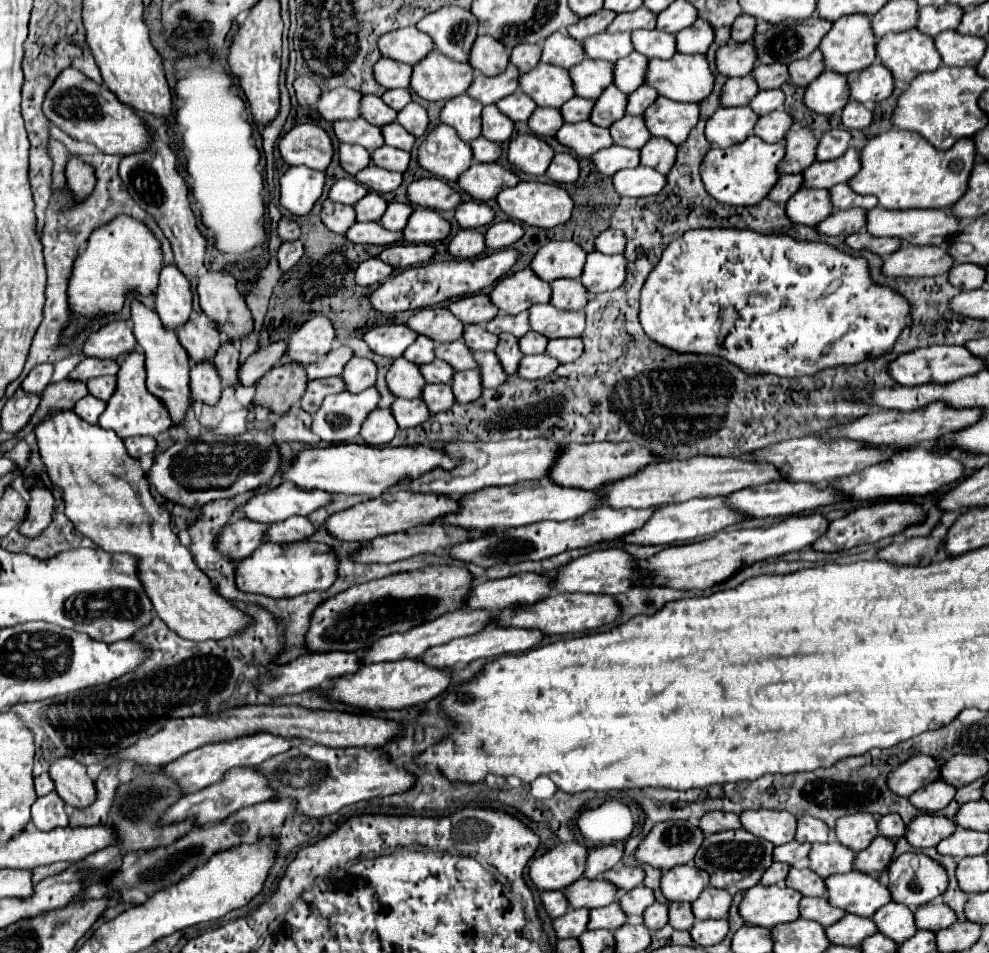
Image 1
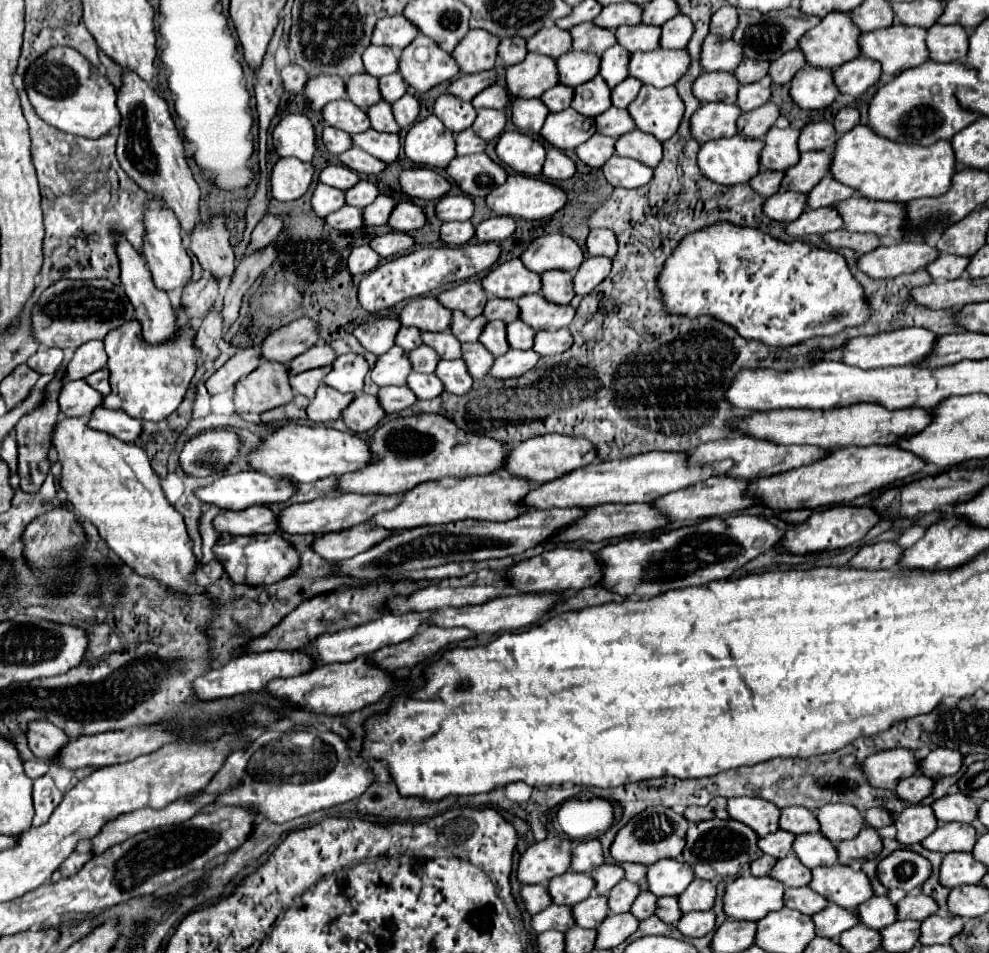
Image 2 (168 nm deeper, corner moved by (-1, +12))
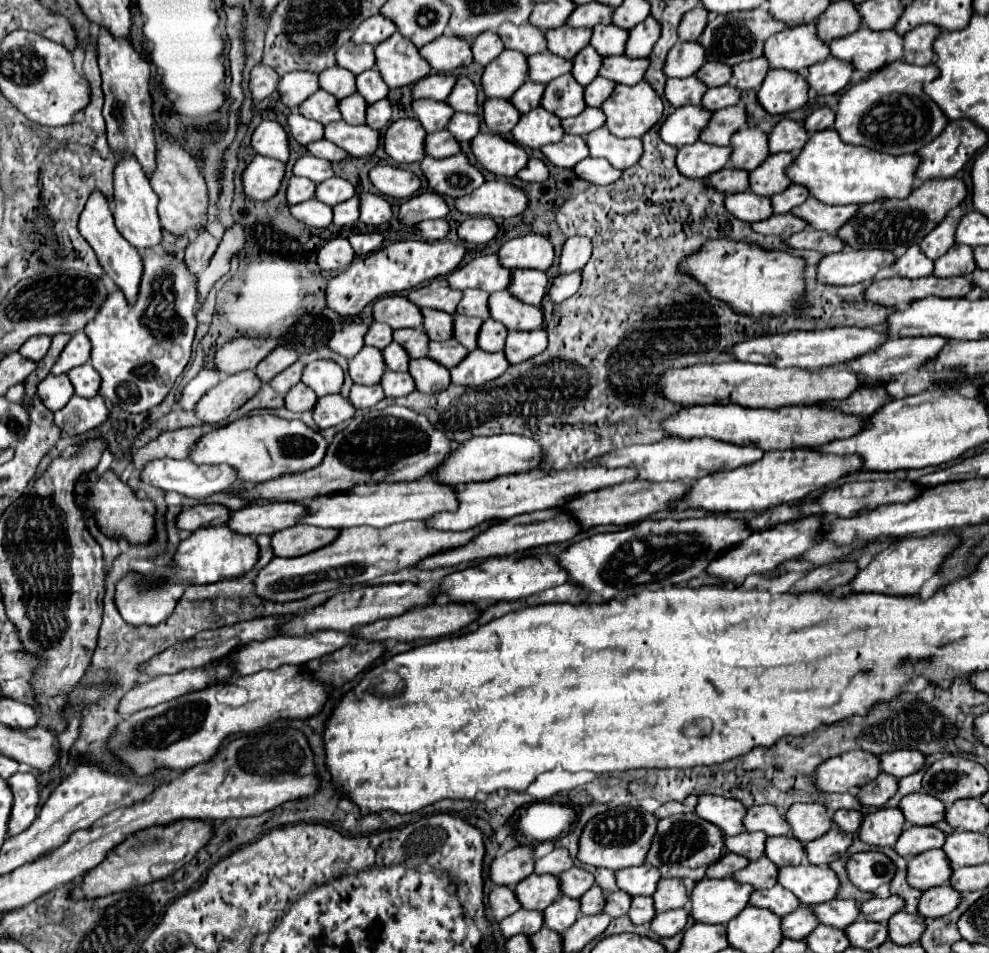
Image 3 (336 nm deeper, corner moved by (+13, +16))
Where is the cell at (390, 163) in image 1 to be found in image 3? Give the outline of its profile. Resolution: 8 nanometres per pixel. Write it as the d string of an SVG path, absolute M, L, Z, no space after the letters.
M344 120L326 126L324 138L344 148L350 156L366 158L372 156L380 144L380 132L370 126L350 126Z

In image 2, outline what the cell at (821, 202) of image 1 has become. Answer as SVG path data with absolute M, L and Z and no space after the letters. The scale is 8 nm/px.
M776 192L774 196L766 198L762 204L762 212L782 224L796 220L804 212L804 194L796 192Z

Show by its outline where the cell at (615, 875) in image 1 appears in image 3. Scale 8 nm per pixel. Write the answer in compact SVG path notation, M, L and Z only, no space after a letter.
M576 866L562 872L558 878L562 882L562 894L570 898L580 898L594 884L594 874L590 874L588 870L576 868Z

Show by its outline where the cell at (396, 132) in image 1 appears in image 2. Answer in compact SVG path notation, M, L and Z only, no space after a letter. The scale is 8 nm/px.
M384 100L372 104L366 114L370 118L370 126L374 130L378 130L378 132L398 132L400 130L398 124L396 124L396 120L394 120L394 116L392 116L390 104L384 102Z

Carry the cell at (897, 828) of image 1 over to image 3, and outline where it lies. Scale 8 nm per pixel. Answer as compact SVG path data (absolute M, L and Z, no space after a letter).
M836 810L832 820L834 820L844 832L852 834L852 832L856 832L856 830L860 828L862 816L864 816L864 814L858 812L858 810Z

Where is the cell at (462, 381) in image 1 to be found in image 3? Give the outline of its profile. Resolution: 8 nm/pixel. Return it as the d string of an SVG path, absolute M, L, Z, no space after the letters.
M430 358L410 360L410 374L416 382L416 390L424 394L436 394L450 386L448 368L442 368L442 364Z

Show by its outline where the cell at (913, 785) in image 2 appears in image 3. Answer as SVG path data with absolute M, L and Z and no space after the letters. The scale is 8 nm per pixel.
M882 772L876 780L858 790L858 800L868 806L884 806L898 792L898 778Z

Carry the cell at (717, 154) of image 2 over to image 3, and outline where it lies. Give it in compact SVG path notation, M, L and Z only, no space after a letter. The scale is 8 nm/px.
M696 140L694 144L682 146L676 156L678 170L688 178L706 178L722 170L732 156L730 146L716 146Z

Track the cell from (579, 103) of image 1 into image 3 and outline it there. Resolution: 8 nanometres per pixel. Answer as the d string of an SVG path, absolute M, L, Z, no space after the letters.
M528 80L528 82L510 98L512 104L514 104L522 114L538 108L538 100L542 100L542 86L544 86L544 84L538 84L538 82Z

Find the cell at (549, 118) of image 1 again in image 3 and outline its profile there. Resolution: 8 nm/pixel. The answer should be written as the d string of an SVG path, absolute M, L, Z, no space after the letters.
M490 98L484 102L484 122L494 134L510 132L520 120L520 112L510 104L510 100Z

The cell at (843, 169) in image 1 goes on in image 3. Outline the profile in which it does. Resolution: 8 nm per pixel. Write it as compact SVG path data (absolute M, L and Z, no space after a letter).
M792 152L768 156L766 162L750 172L750 190L760 196L774 196L784 192L790 186L790 180L786 180L786 168L790 168L790 160L794 160Z

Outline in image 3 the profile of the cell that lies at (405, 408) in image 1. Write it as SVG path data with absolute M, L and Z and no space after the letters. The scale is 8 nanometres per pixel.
M354 384L350 390L350 402L354 404L354 408L370 408L376 406L380 400L384 400L384 392L380 384L374 386Z

